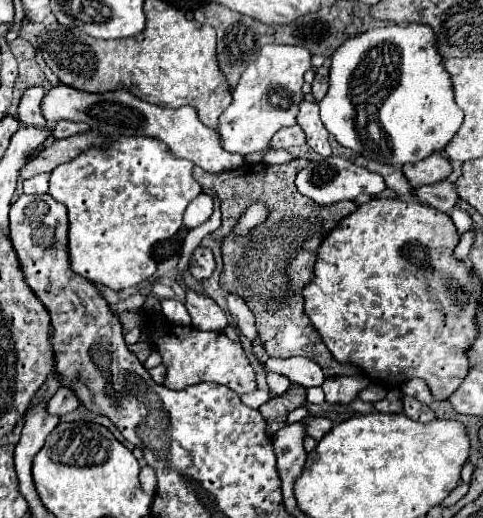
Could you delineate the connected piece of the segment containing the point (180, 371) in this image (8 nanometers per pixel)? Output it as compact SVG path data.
M163 323L159 329L151 331L151 343L157 347L157 351L161 351L163 365L167 367L165 387L169 389L185 389L195 383L213 381L227 385L237 395L257 391L255 373L241 343L231 341L225 333L205 333L199 329L185 329L171 323Z

